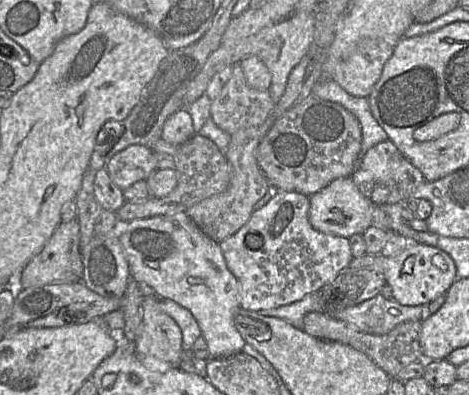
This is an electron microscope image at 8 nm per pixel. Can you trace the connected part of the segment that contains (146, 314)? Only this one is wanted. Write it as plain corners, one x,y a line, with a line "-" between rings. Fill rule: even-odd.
149,290
142,301
142,323
134,345
137,355
152,356
179,368
183,351
182,333
169,315
161,310
161,298

